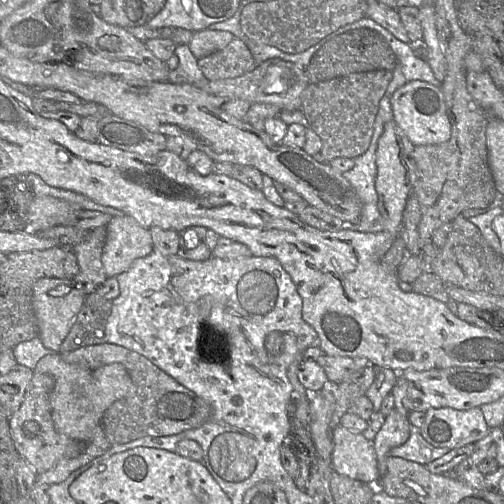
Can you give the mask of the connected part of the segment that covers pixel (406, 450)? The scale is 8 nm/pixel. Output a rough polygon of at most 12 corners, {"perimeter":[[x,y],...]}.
{"perimeter":[[418,431],[389,451],[390,457],[428,465],[446,455]]}

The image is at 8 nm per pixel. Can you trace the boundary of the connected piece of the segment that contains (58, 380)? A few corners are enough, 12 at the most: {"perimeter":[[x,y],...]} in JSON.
{"perimeter":[[58,353],[33,371],[54,378],[56,431],[86,446],[37,476],[59,484],[111,447],[103,414],[131,392],[122,364],[91,370]]}

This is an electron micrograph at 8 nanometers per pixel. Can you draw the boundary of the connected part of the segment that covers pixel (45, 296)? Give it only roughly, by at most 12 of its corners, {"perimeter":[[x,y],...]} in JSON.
{"perimeter":[[40,278],[32,305],[43,345],[58,352],[85,302],[70,279]]}

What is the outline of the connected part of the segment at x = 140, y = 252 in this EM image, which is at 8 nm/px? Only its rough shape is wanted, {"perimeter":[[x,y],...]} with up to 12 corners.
{"perimeter":[[113,216],[101,261],[107,278],[154,251],[149,229]]}

